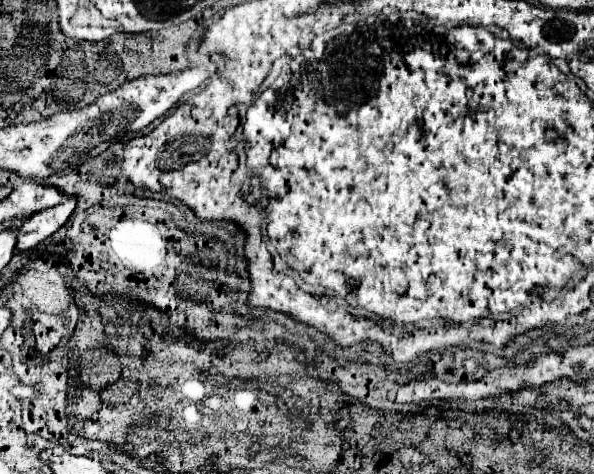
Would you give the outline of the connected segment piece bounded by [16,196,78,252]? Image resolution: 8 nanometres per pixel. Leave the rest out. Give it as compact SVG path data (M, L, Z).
M68 196L58 206L52 206L52 208L40 210L40 212L34 212L24 222L24 226L18 230L16 252L18 250L30 250L36 244L40 244L42 240L46 240L50 234L54 234L56 230L60 230L68 222L68 218L74 212L76 204L78 204L78 198L76 196Z

